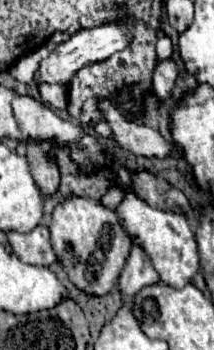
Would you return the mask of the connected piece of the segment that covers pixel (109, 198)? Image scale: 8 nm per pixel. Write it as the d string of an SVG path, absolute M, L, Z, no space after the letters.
M113 185L113 187L103 195L101 203L103 203L105 207L109 207L109 209L115 209L115 207L121 203L121 199L123 199L123 189L121 189L119 185Z

